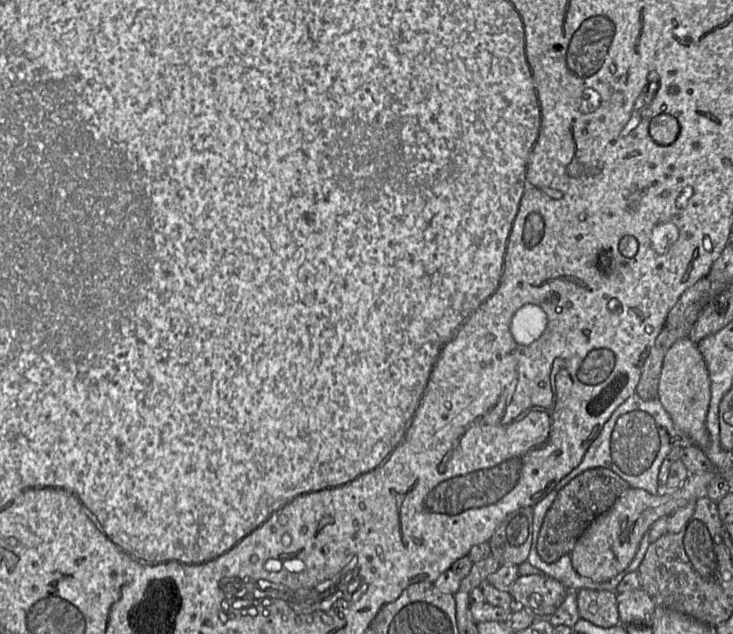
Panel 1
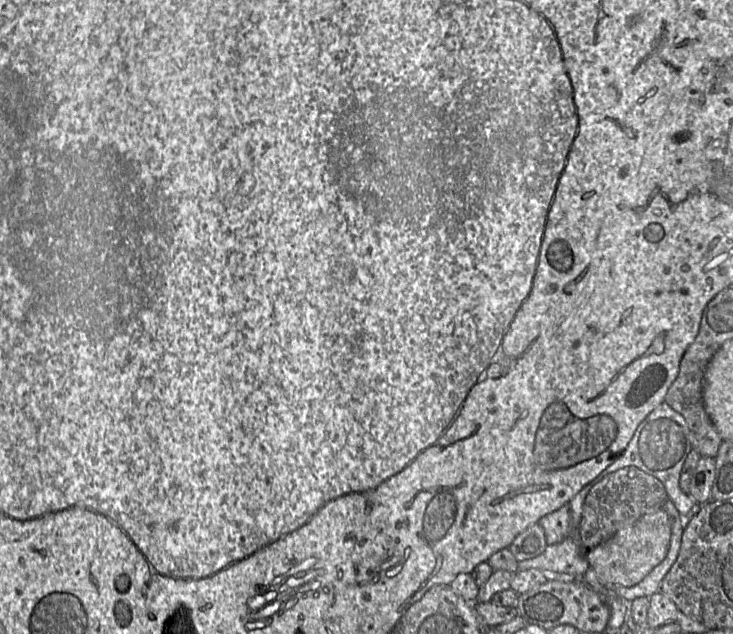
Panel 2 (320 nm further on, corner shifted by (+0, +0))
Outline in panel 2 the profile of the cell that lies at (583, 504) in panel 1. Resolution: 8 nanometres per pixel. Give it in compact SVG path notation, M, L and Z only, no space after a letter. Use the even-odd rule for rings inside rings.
M628 466L606 475L592 487L583 503L579 525L583 548L589 551L604 543L625 525L663 508L667 499L663 483L635 466Z

